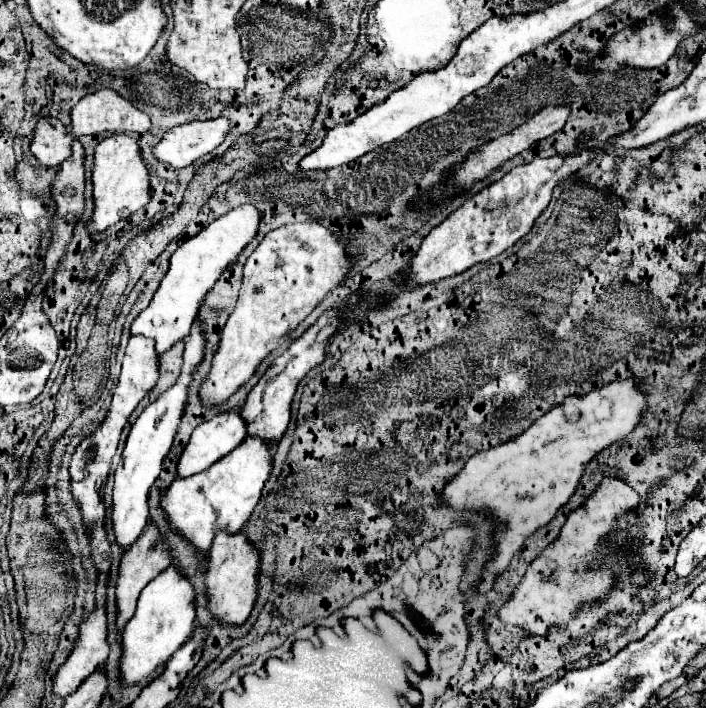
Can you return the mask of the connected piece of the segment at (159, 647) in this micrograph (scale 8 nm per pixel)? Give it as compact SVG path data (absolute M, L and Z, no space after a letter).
M172 562L166 572L160 572L152 584L148 584L138 598L136 612L124 628L124 654L122 654L122 684L130 686L156 672L182 644L188 640L196 618L196 592L190 578L186 578L178 564Z

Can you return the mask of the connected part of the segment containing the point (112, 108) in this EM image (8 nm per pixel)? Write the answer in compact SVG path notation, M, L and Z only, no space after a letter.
M102 88L92 94L86 94L70 112L72 116L72 134L76 138L80 136L96 136L100 132L132 132L132 134L144 134L150 128L150 118L142 110L138 110L132 102L122 98L112 88Z

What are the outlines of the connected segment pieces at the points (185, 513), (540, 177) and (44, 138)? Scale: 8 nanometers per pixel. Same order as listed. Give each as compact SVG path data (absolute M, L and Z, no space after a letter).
M248 436L228 456L212 464L212 468L206 468L196 476L188 476L188 480L178 478L172 482L172 486L162 496L162 508L170 518L172 528L198 546L204 556L208 556L216 534L214 528L228 528L228 532L238 532L252 516L256 504L262 498L262 488L270 478L274 454L274 444L260 440L258 436Z
M584 148L576 154L552 156L544 160L536 158L524 166L512 168L504 178L484 186L476 196L454 210L440 226L432 228L424 238L418 254L410 260L410 268L402 278L408 278L410 286L422 286L426 282L436 282L460 274L474 264L502 254L532 230L536 218L550 204L554 186L562 178L568 178L570 174L576 174L580 168L590 164L592 158L596 158L596 148Z
M44 116L36 124L30 150L42 166L58 166L72 154L70 146L74 140L76 138L70 134L68 126L64 126L58 118Z

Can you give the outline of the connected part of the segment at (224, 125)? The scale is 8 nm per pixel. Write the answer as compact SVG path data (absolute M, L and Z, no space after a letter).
M226 118L186 122L164 134L154 148L154 156L174 168L186 168L200 156L216 150L224 142L228 130L230 122Z

